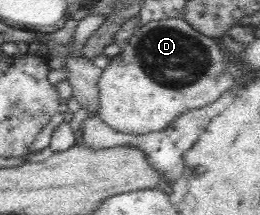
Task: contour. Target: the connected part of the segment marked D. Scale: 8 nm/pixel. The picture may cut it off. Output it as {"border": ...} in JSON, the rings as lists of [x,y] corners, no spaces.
{"border":[[[183,17],[148,21],[135,27],[129,41],[102,70],[98,81],[98,115],[115,131],[135,135],[165,129],[180,113],[209,105],[224,91],[231,90],[238,76],[220,40],[199,33]]]}

